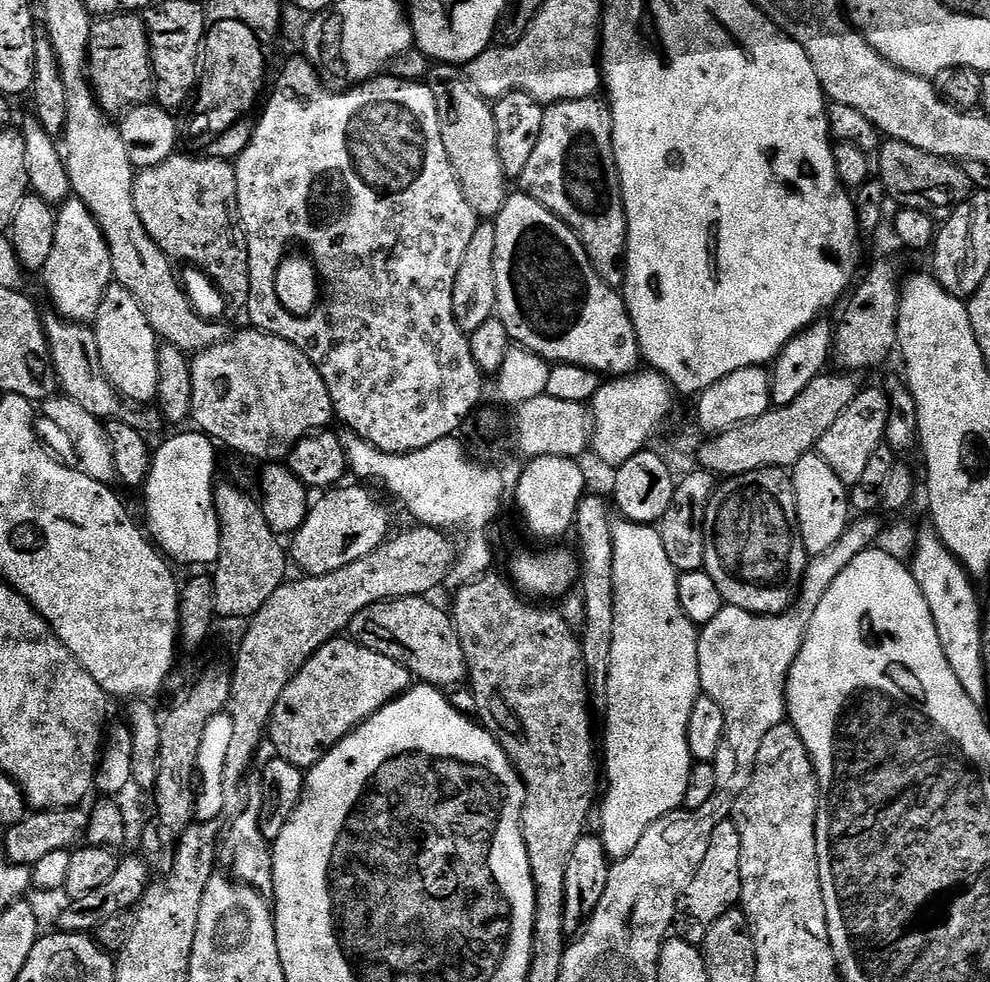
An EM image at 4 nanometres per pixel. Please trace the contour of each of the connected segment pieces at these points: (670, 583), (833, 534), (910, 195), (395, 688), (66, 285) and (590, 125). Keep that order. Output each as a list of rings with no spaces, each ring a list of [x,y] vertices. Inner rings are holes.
[[[623,518],[617,519],[612,526],[614,538],[614,558],[612,559],[612,586],[616,597],[616,613],[612,623],[612,641],[608,647],[608,687],[606,689],[606,709],[608,708],[608,733],[604,736],[604,748],[602,744],[602,764],[608,767],[608,793],[604,796],[604,805],[599,805],[600,828],[598,835],[604,843],[604,849],[609,861],[624,860],[642,842],[642,834],[654,822],[671,817],[673,813],[683,805],[686,798],[686,786],[690,782],[693,758],[690,754],[690,746],[686,738],[686,730],[690,722],[690,710],[694,710],[694,702],[702,695],[700,687],[700,675],[698,674],[698,628],[691,618],[680,608],[679,604],[679,580],[681,573],[677,572],[674,562],[666,558],[666,549],[662,547],[659,527],[650,524],[635,524]]]
[[[818,454],[804,456],[792,465],[790,483],[796,503],[796,527],[809,557],[830,550],[834,542],[843,538],[850,523],[849,485],[842,483],[838,474],[834,474],[834,470],[830,470],[830,466],[826,466],[826,462]]]
[[[885,139],[878,149],[874,160],[878,169],[878,179],[882,182],[887,199],[892,200],[901,209],[918,210],[922,214],[931,216],[933,221],[943,222],[951,216],[954,209],[962,206],[974,195],[974,189],[967,171],[959,163],[946,160],[942,156],[935,156],[926,150],[918,150],[918,146],[910,146],[901,140]]]
[[[337,638],[322,645],[308,659],[306,666],[298,670],[290,686],[282,690],[282,698],[278,698],[278,706],[274,706],[272,720],[268,723],[267,739],[272,739],[272,744],[276,747],[275,755],[279,759],[290,762],[302,770],[310,769],[339,740],[346,738],[359,724],[365,724],[378,710],[382,710],[392,700],[407,692],[409,687],[410,674],[398,662],[382,654],[374,654],[374,650],[366,650],[351,638]]]
[[[69,198],[59,205],[54,226],[54,247],[42,270],[44,288],[63,319],[73,322],[92,322],[102,306],[106,290],[114,282],[110,250],[104,241],[98,222],[81,200]]]
[[[587,96],[581,100],[563,100],[547,105],[542,132],[538,134],[538,142],[530,154],[530,162],[526,162],[526,168],[518,178],[518,184],[526,195],[554,213],[579,238],[592,269],[601,278],[612,278],[608,276],[615,272],[617,275],[628,246],[628,223],[616,175],[616,159],[612,156],[612,110],[603,99]]]

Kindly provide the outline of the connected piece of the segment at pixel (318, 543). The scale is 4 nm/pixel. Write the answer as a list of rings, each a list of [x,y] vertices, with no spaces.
[[[367,487],[329,488],[311,501],[302,526],[291,537],[290,560],[301,568],[304,576],[321,576],[334,570],[342,570],[342,566],[350,566],[350,562],[358,562],[358,558],[366,558],[378,546],[389,539],[388,514],[383,506],[367,492]]]

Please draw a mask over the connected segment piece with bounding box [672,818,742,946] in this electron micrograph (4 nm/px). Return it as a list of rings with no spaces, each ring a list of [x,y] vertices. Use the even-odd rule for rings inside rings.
[[[725,818],[714,826],[710,834],[710,846],[702,858],[702,866],[690,878],[676,903],[676,913],[672,928],[679,939],[691,944],[703,945],[706,934],[722,914],[740,904],[742,894],[742,838],[738,838],[738,826],[730,818]]]

